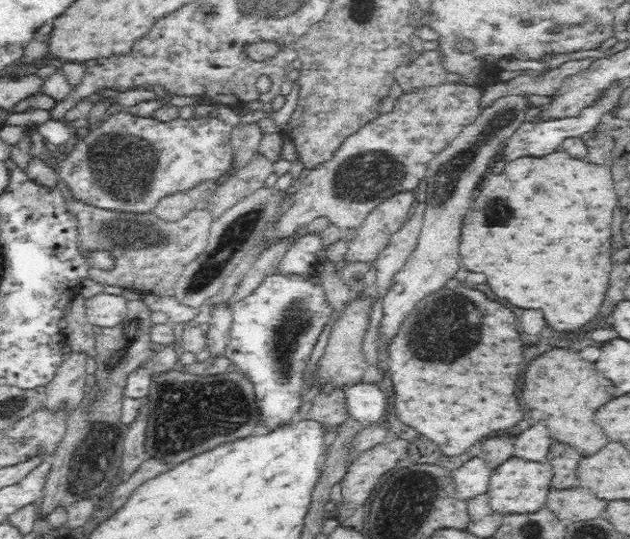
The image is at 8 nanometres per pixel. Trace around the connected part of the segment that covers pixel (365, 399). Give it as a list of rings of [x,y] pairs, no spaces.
[[[358,380],[346,389],[349,418],[358,419],[368,425],[382,417],[386,409],[386,393],[378,383]]]

